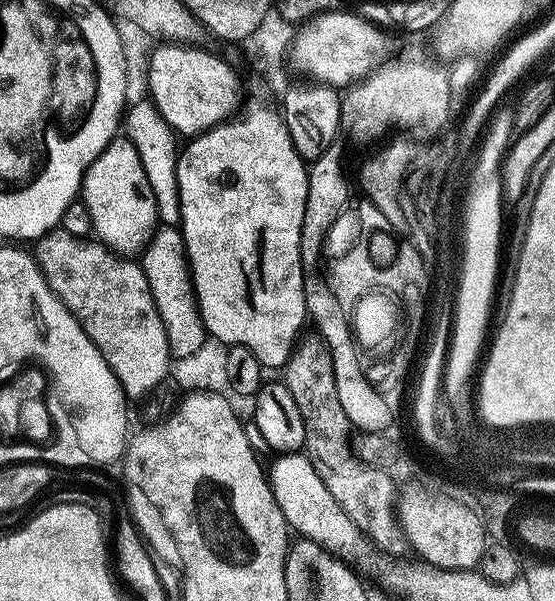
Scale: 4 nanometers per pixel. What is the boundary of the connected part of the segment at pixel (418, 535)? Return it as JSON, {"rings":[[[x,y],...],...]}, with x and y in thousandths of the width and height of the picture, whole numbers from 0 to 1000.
{"rings":[[[732,832],[726,840],[726,872],[739,908],[748,920],[751,913],[759,925],[753,928],[762,930],[764,938],[818,950],[852,950],[865,942],[867,927],[877,912],[870,875],[823,834],[805,832],[798,847],[777,849]]]}

